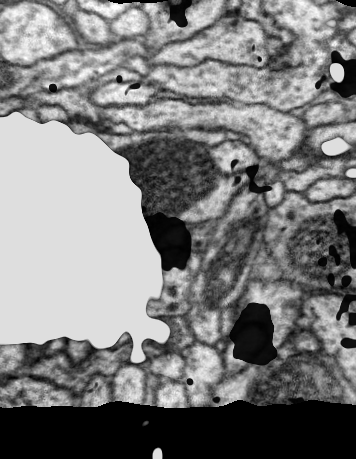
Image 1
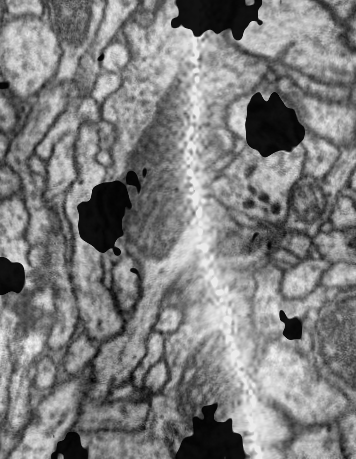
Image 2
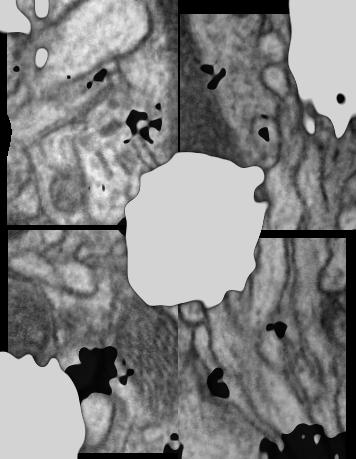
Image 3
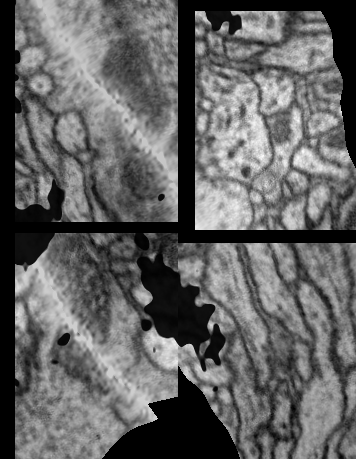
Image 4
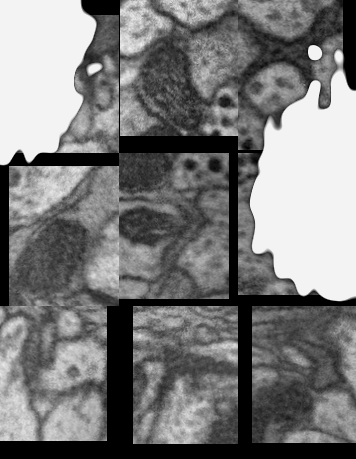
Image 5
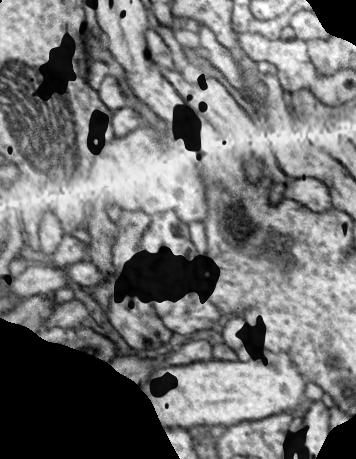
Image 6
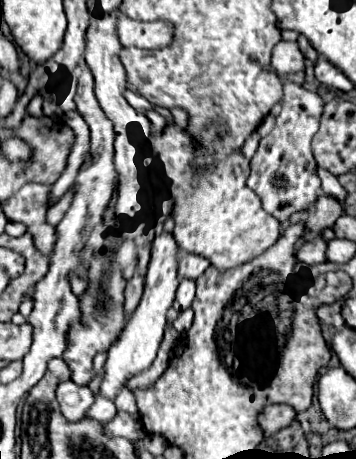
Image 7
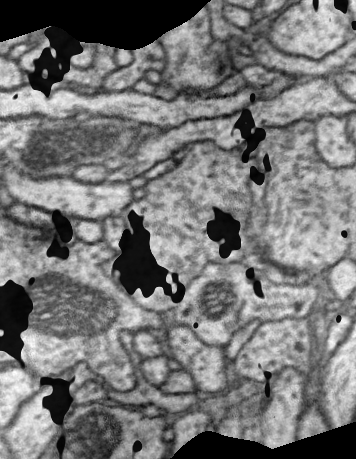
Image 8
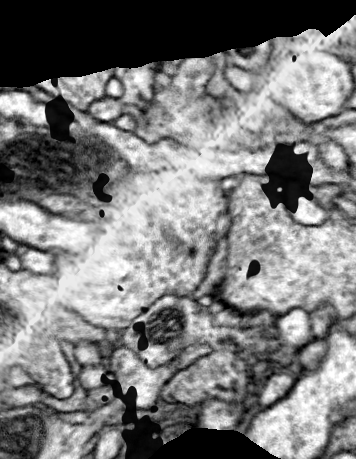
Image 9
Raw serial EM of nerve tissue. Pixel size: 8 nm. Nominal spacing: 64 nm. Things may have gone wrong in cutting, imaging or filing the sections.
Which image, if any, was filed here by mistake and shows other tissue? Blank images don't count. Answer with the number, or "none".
5

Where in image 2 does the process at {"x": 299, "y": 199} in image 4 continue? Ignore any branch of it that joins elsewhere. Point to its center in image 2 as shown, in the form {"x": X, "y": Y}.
{"x": 298, "y": 282}

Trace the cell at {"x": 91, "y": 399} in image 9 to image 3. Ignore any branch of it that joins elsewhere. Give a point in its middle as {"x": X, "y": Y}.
{"x": 68, "y": 247}

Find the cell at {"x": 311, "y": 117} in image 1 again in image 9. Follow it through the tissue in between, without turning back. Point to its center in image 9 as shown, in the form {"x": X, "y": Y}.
{"x": 64, "y": 205}

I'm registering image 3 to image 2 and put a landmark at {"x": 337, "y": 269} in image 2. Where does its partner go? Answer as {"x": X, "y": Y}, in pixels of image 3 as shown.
{"x": 34, "y": 258}

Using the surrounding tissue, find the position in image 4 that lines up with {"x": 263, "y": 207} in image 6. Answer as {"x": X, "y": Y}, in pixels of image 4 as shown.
{"x": 120, "y": 147}

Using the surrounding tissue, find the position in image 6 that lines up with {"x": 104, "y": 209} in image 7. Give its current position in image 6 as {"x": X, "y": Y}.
{"x": 239, "y": 90}

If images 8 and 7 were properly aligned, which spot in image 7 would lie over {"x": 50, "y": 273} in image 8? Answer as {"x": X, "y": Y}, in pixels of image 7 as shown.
{"x": 215, "y": 336}

